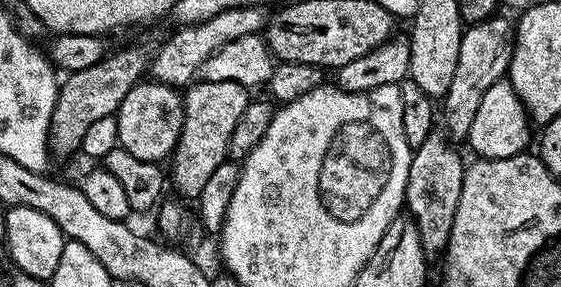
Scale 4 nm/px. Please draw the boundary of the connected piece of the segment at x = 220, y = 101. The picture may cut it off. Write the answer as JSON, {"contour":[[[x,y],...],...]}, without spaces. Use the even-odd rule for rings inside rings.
{"contour":[[[209,79],[193,82],[183,92],[184,124],[180,140],[176,142],[176,150],[170,156],[170,183],[185,195],[185,200],[199,200],[202,188],[213,176],[214,169],[218,169],[218,165],[229,158],[230,133],[234,133],[234,125],[238,125],[238,121],[242,121],[242,113],[246,113],[250,102],[248,95],[249,88],[240,83]]]}

